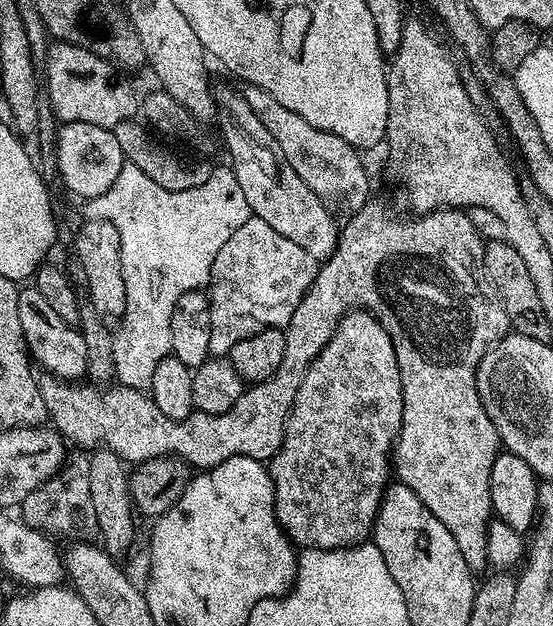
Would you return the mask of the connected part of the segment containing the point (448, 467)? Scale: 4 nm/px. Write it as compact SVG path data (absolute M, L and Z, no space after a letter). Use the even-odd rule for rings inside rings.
M368 199L367 204L361 206L361 210L353 213L350 219L348 219L351 221L344 228L341 228L341 231L338 233L335 241L335 253L318 265L315 281L312 282L311 288L305 294L305 298L301 298L293 318L288 322L285 329L285 358L281 358L281 366L277 366L277 370L268 380L252 383L241 394L241 398L237 398L235 405L229 410L225 410L225 414L205 414L195 410L183 420L177 421L173 418L167 418L157 408L155 403L151 401L150 395L146 391L137 388L115 386L112 392L103 393L98 392L95 388L90 388L87 384L60 380L57 376L43 374L38 377L38 382L41 398L45 402L47 420L53 425L55 431L63 437L64 441L71 443L72 440L75 446L83 450L108 448L113 454L119 456L122 461L131 466L140 464L142 460L157 458L158 456L179 456L195 470L212 468L234 456L244 456L245 458L253 458L254 460L262 460L264 462L270 461L271 457L277 454L277 450L283 444L285 426L287 425L293 402L297 398L297 390L305 378L308 366L315 359L315 353L327 343L327 338L333 331L333 321L336 318L342 317L345 310L366 310L379 319L381 326L385 326L385 330L393 342L393 350L397 354L397 366L401 370L403 421L401 422L399 437L395 440L393 449L394 475L397 477L398 483L409 486L409 490L413 490L413 494L417 494L417 498L421 498L421 502L425 502L425 506L429 506L429 510L438 520L445 522L445 530L449 530L449 534L453 534L453 538L457 538L457 547L461 550L461 558L465 558L467 565L472 570L486 569L488 567L487 526L493 519L491 511L491 471L493 470L493 462L500 454L501 445L499 443L499 435L497 434L497 426L493 426L493 422L489 418L489 414L485 412L485 406L479 397L479 391L475 385L475 371L479 369L479 363L483 360L484 354L489 351L489 346L494 345L508 335L507 311L503 303L499 301L499 295L497 295L494 288L491 287L491 283L487 280L485 266L483 265L483 246L485 241L477 230L477 226L473 226L473 222L467 217L466 211L458 208L440 208L438 212L415 214L410 217L412 220L406 220L403 216L390 216L387 213L386 206L381 201L375 199Z

